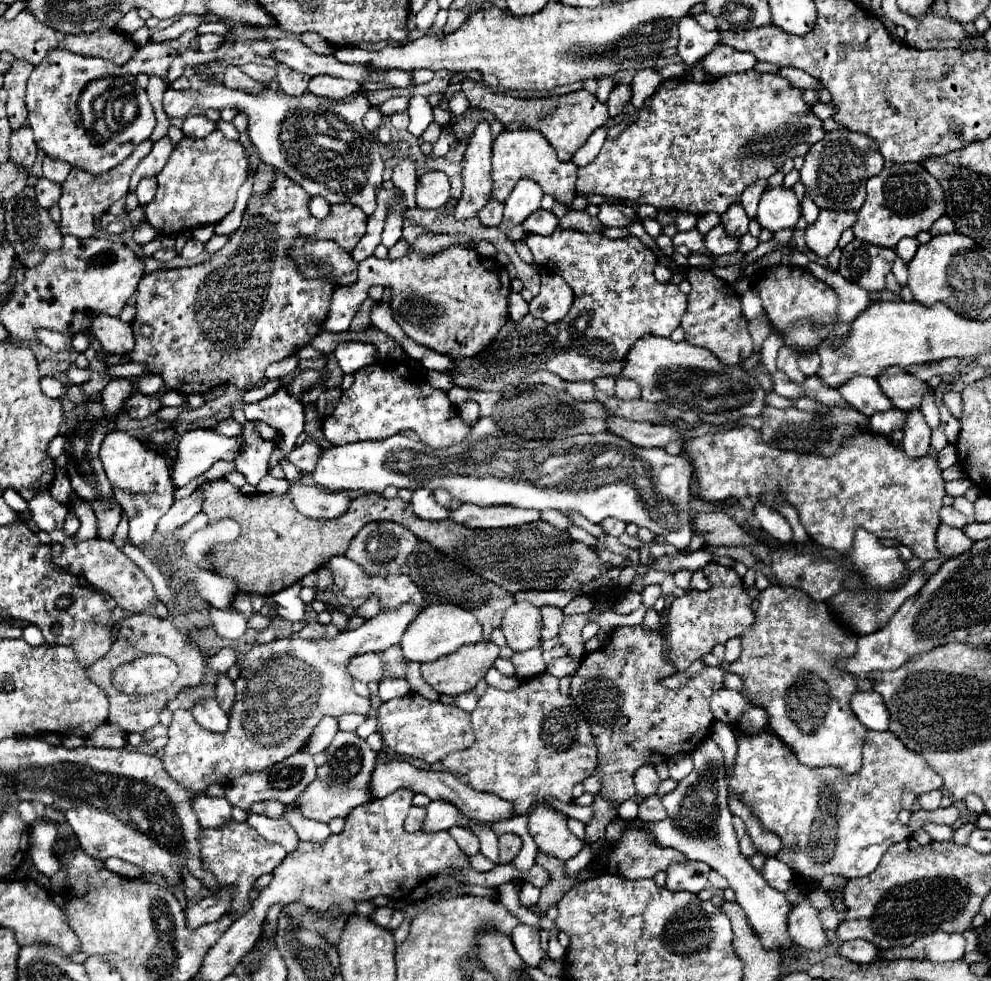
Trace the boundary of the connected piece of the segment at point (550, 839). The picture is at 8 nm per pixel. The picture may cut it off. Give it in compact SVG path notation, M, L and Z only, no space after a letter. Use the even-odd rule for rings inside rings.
M537 806L531 812L529 830L539 850L547 856L569 860L583 848L583 842L567 828L567 816L549 806Z

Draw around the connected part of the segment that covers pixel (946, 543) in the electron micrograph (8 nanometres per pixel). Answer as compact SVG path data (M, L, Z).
M941 524L939 530L937 530L937 548L947 558L961 556L963 552L969 552L971 550L971 544L975 544L975 540L971 540L959 528L951 528L951 526Z

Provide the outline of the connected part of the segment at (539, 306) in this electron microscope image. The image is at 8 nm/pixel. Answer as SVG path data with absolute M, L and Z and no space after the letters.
M539 268L539 274L541 292L529 302L529 314L545 322L559 322L573 304L573 290L559 274L549 272L547 268Z

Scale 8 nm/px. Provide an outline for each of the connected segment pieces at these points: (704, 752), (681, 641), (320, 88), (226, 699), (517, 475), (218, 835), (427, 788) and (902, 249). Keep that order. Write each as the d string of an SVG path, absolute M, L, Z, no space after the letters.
M705 738L693 750L693 772L677 784L677 788L665 794L667 818L659 822L647 822L641 830L651 832L653 840L663 848L675 848L683 852L689 860L699 860L709 864L715 872L727 878L729 886L737 894L737 904L743 908L751 928L761 938L763 948L767 950L785 950L793 948L793 940L787 930L787 916L791 912L791 904L785 894L771 888L763 876L749 864L747 858L741 856L739 844L735 838L735 830L731 824L731 812L727 806L727 782L725 782L725 766L723 766L723 750L711 740Z
M711 562L707 564L707 568L703 568L703 574L709 580L709 590L689 590L687 594L671 602L667 612L667 658L677 672L687 670L695 660L709 654L713 646L725 644L727 640L741 636L741 632L745 632L755 620L755 614L751 610L751 598L747 596L743 580L733 568Z
M313 76L309 82L307 92L317 94L319 98L329 98L329 100L343 100L355 92L359 92L359 84L355 80L339 80L333 76Z
M219 674L219 680L217 680L217 702L227 714L231 712L235 702L235 686L225 674Z
M489 416L479 418L467 436L467 440L449 448L431 448L419 440L395 434L387 440L375 442L353 442L347 446L331 446L319 452L317 466L313 470L313 482L329 490L363 490L381 494L387 486L395 488L445 488L459 502L477 506L517 506L535 510L559 510L577 512L587 520L599 524L605 518L617 518L633 522L639 528L649 528L657 536L663 536L667 544L675 548L687 548L693 536L691 524L691 462L677 454L671 456L663 448L639 448L611 432L601 434L579 434L567 440L523 440L501 432L501 428Z
M229 820L225 826L209 830L209 828L201 828L199 830L199 840L203 844L201 856L203 856L203 868L211 870L211 874L217 880L217 888L203 888L203 884L199 884L199 880L195 880L193 876L183 876L183 886L185 886L185 898L189 904L195 904L207 896L217 894L221 888L227 888L231 892L231 908L227 914L231 912L239 912L239 918L251 910L251 902L249 902L249 892L253 890L253 884L259 876L273 872L281 860L287 856L287 850L281 844L275 842L267 842L263 836L257 834L255 828L251 828L249 824L243 822L233 822Z
M391 760L387 764L377 762L377 766L373 770L373 780L371 780L371 794L377 798L385 798L399 788L411 788L411 792L423 792L431 800L447 800L447 802L455 804L459 808L459 812L463 812L463 816L467 816L471 820L479 820L479 822L509 820L515 816L515 806L511 802L507 802L495 794L489 794L489 792L477 792L449 772L419 770L419 768L415 768L403 760Z
M903 238L903 240L897 244L895 252L897 252L905 262L909 262L909 260L915 256L917 248L919 248L919 240L917 240L917 238Z

